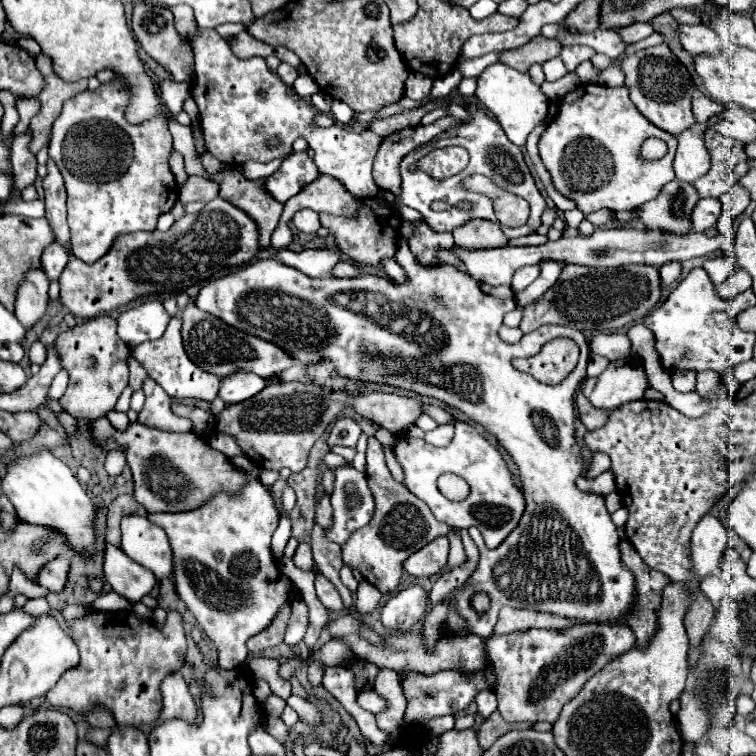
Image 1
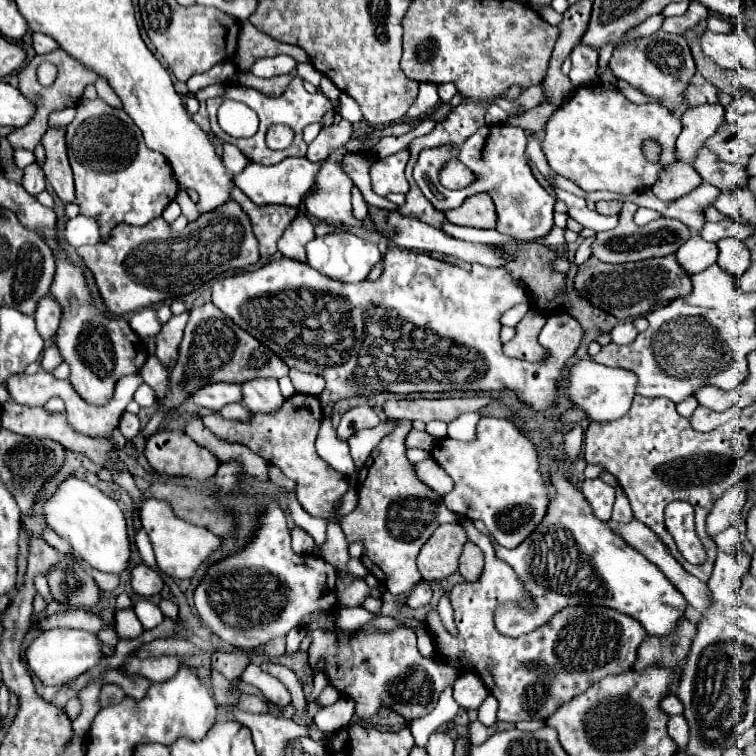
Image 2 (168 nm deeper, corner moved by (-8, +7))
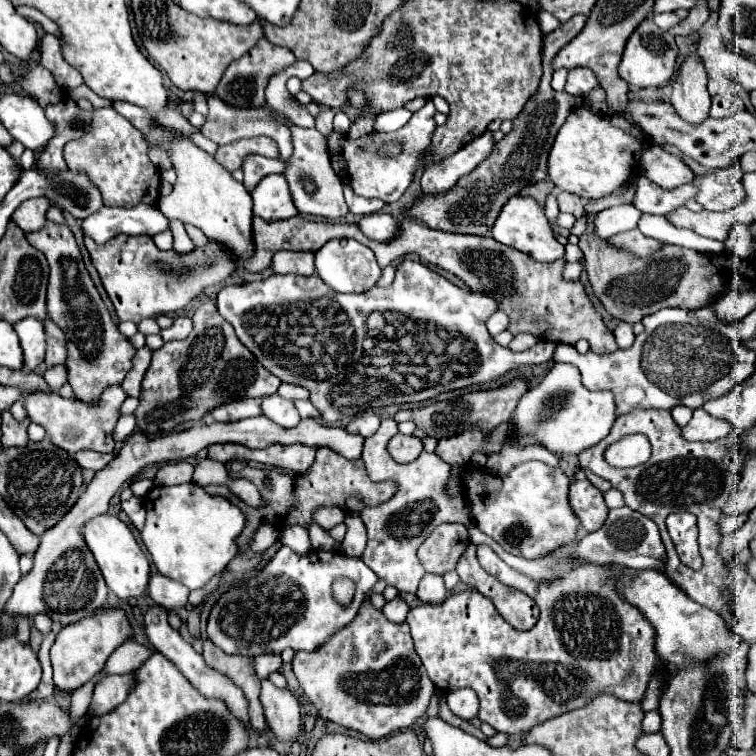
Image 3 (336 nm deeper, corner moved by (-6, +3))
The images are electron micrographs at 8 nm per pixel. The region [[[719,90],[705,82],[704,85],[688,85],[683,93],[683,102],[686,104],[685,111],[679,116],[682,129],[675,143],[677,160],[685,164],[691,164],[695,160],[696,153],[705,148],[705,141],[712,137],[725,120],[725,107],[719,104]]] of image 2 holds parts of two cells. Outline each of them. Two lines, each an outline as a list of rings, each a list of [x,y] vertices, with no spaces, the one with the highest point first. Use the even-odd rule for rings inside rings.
[[[705,82],[704,85],[688,85],[683,93],[683,102],[687,108],[701,104],[719,103],[719,90]]]
[[[719,103],[685,108],[679,116],[682,129],[675,143],[677,160],[685,164],[691,164],[695,160],[696,153],[705,148],[705,141],[723,124],[724,109]]]

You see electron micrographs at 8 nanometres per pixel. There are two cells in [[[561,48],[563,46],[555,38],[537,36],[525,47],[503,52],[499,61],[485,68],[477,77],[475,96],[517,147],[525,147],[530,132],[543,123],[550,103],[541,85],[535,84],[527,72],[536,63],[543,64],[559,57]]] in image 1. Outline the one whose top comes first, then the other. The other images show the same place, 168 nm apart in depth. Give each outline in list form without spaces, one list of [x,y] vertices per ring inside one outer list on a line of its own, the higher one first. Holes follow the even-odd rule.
[[[537,36],[526,43],[525,47],[503,52],[499,61],[519,72],[527,73],[532,65],[543,64],[547,60],[559,57],[561,48],[563,46],[555,38]]]
[[[500,61],[491,64],[479,74],[475,96],[517,147],[525,147],[530,132],[543,123],[550,103],[541,85],[535,84],[526,72],[519,72]]]

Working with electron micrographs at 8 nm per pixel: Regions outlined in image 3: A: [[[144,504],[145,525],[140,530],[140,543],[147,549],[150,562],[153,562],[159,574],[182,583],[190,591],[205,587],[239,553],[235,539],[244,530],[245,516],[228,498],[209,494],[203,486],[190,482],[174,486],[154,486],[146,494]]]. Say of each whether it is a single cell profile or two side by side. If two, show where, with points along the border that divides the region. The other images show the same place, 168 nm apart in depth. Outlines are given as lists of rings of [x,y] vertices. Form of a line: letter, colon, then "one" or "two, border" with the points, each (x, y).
A: one

